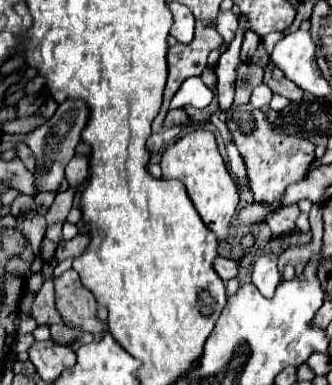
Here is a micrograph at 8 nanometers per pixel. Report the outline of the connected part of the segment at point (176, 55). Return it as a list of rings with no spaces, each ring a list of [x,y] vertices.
[[[197,21],[195,37],[191,43],[175,43],[173,47],[169,47],[169,53],[167,53],[169,75],[167,75],[161,111],[153,119],[153,133],[163,129],[163,119],[167,115],[169,101],[177,93],[181,83],[191,75],[201,75],[201,71],[207,65],[207,55],[213,49],[219,49],[221,43],[223,43],[223,37],[215,29],[215,25],[209,25],[207,21]]]

